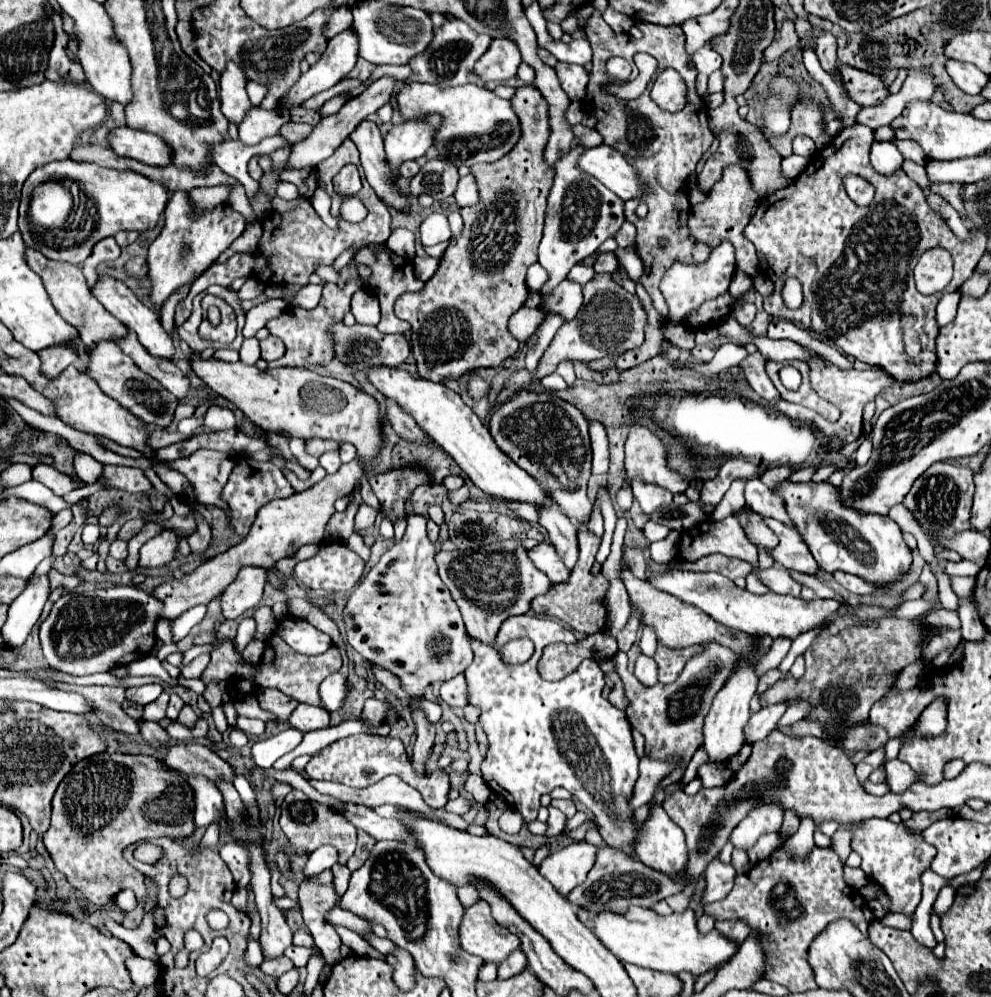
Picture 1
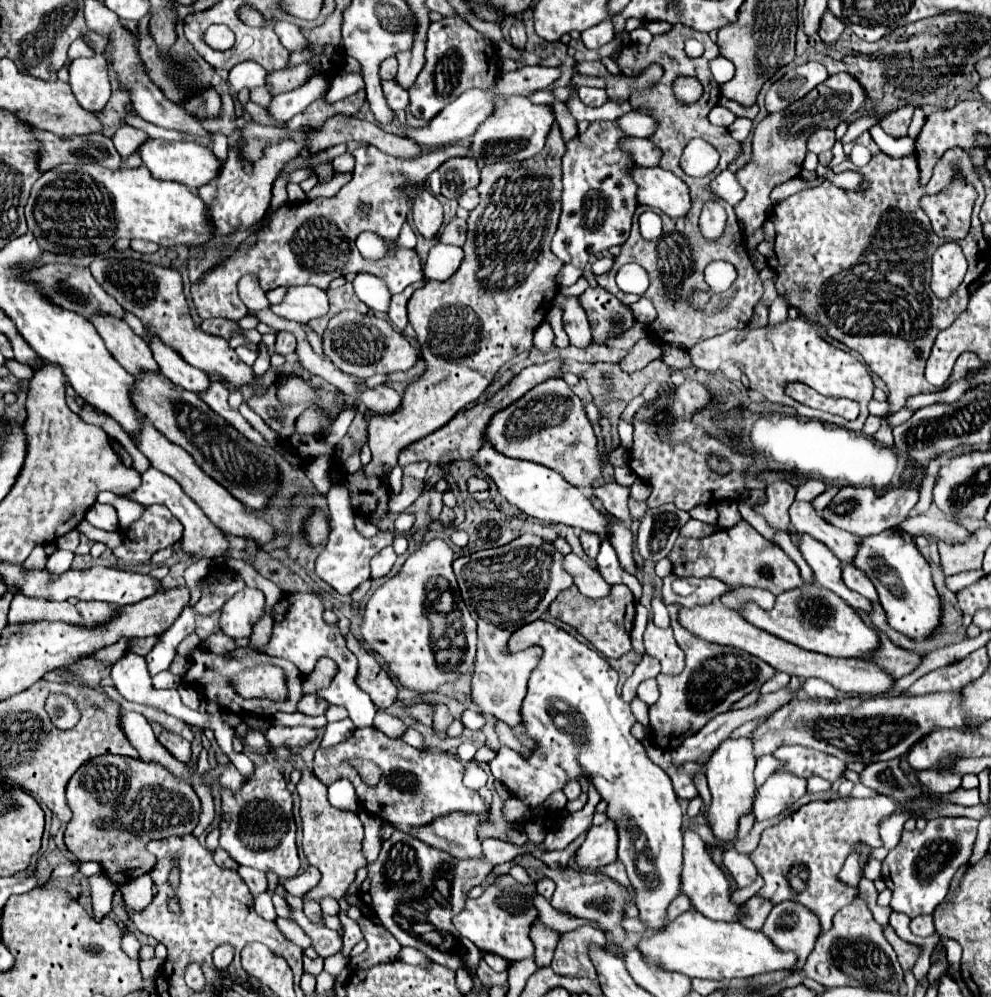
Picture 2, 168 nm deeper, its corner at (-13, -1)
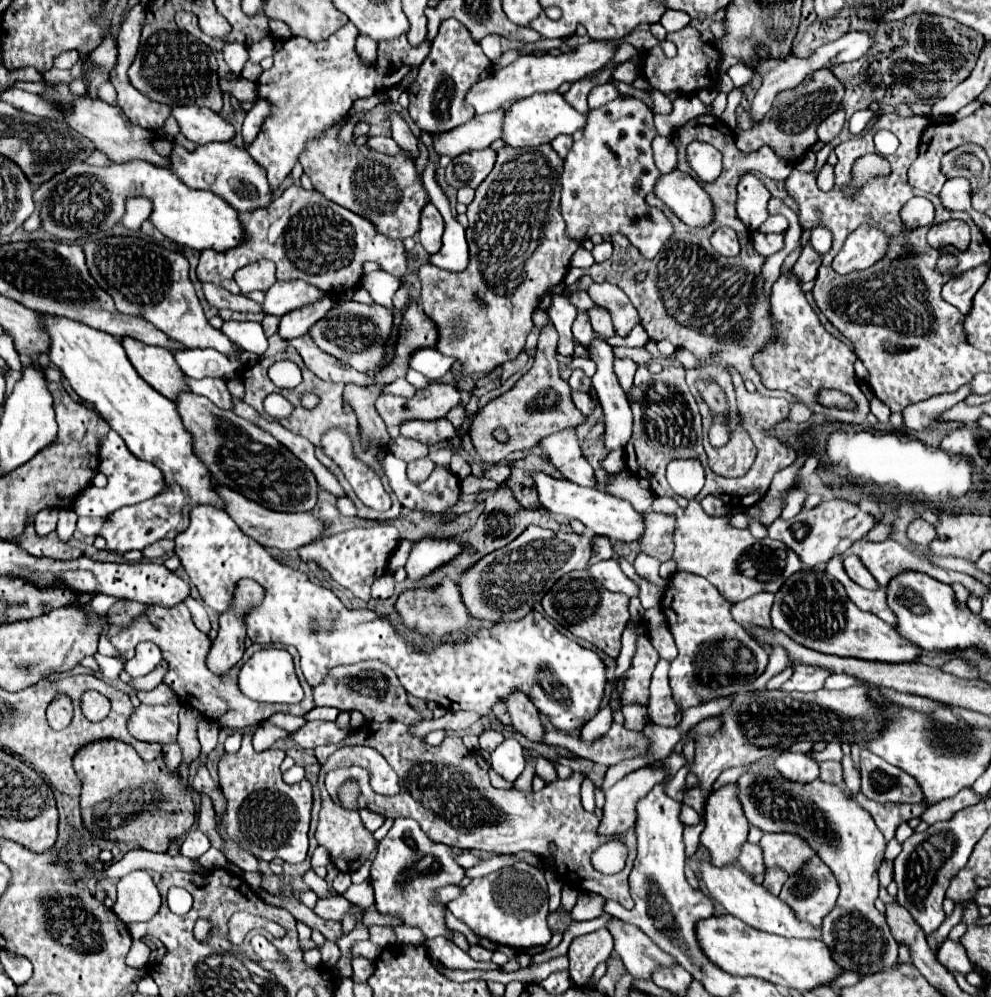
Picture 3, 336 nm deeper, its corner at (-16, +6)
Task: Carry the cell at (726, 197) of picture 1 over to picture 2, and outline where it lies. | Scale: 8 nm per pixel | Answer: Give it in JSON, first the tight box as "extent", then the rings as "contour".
{"extent":[735,72,867,236],"contour":[[[839,72],[835,76],[829,76],[817,88],[813,88],[797,104],[791,104],[785,112],[769,114],[765,120],[757,124],[753,134],[751,160],[735,174],[737,182],[745,188],[745,198],[739,204],[735,204],[735,216],[745,236],[753,236],[753,232],[761,228],[761,224],[765,222],[769,208],[773,208],[773,202],[769,198],[771,190],[777,184],[783,184],[795,178],[797,172],[801,170],[803,158],[807,154],[807,148],[805,148],[807,138],[817,130],[837,128],[837,124],[847,120],[851,114],[855,114],[865,104],[865,100],[867,100],[867,94],[861,82],[849,72]]]}

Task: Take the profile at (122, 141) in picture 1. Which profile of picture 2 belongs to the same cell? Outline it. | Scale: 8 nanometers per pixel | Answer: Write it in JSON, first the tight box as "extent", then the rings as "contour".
{"extent":[137,140,221,188],"contour":[[[145,140],[141,148],[137,150],[143,164],[151,170],[155,178],[161,180],[175,180],[189,188],[199,188],[201,184],[207,184],[213,176],[217,176],[221,162],[213,156],[213,152],[205,146],[199,146],[195,142],[167,142],[167,140]]]}

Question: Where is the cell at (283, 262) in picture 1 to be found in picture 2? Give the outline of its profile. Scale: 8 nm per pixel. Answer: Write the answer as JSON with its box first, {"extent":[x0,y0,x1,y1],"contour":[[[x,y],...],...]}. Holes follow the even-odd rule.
{"extent":[191,146,469,320],"contour":[[[359,146],[351,154],[355,158],[353,180],[345,184],[337,196],[283,204],[271,218],[269,226],[259,234],[257,244],[249,252],[237,252],[235,246],[227,248],[225,260],[219,262],[205,280],[191,286],[191,296],[201,320],[215,316],[241,320],[241,298],[237,296],[237,282],[245,274],[259,276],[259,284],[265,292],[277,286],[303,284],[327,290],[333,278],[345,276],[349,272],[367,272],[385,280],[391,294],[399,294],[409,284],[423,280],[421,262],[413,250],[397,250],[381,260],[365,260],[355,248],[355,238],[363,230],[371,230],[387,240],[395,240],[407,222],[409,212],[409,202],[401,192],[405,180],[409,178],[417,184],[425,182],[427,176],[445,160],[455,156],[469,156],[469,148],[445,146],[443,150],[423,152],[417,160],[399,160],[383,154],[375,146]],[[363,202],[373,206],[367,218],[357,214],[357,206]]]}

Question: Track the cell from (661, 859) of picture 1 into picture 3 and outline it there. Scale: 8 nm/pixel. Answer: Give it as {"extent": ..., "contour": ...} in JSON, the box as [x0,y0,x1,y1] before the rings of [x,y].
{"extent":[700,863,822,939],"contour":[[[700,863],[700,871],[702,871],[702,881],[706,883],[710,897],[716,903],[720,903],[730,915],[742,919],[750,927],[768,931],[768,933],[776,933],[782,937],[822,939],[822,927],[812,927],[804,921],[800,921],[788,903],[784,903],[780,897],[772,895],[768,889],[764,889],[764,885],[754,883],[754,879],[750,875],[746,875],[740,867],[726,865],[726,867],[718,869],[712,863]]]}

